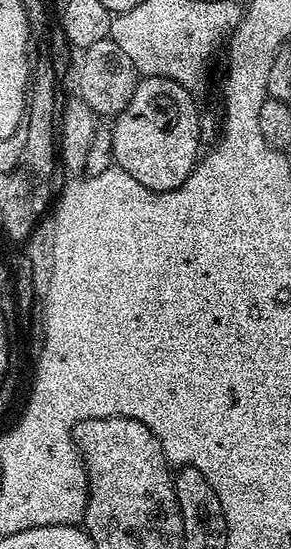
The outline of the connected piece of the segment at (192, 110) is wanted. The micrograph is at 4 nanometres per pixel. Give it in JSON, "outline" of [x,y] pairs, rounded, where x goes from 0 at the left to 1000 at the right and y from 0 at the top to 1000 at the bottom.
{"outline":[[[488,140],[467,166],[454,166],[454,180],[440,180],[440,195],[385,220],[388,299],[440,311],[467,333],[495,333],[495,341],[540,352],[619,341],[687,291],[680,255],[694,250],[694,228],[667,184],[670,171],[591,144]]]}

